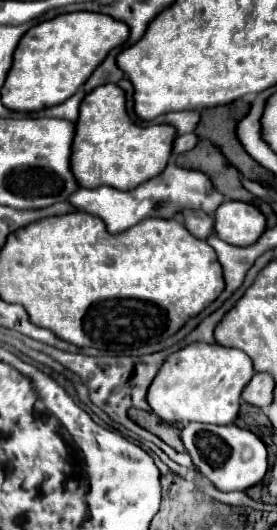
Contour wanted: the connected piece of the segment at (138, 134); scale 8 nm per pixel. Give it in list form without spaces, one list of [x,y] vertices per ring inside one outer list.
[[[104,84],[88,92],[80,104],[80,114],[76,120],[76,132],[72,140],[72,154],[70,154],[70,170],[76,178],[76,182],[82,188],[96,188],[96,186],[112,186],[118,190],[132,190],[134,186],[146,182],[148,178],[154,178],[164,170],[168,164],[170,152],[172,152],[172,142],[174,142],[176,130],[168,124],[162,126],[146,126],[140,128],[136,126],[124,112],[124,92],[116,84]]]

